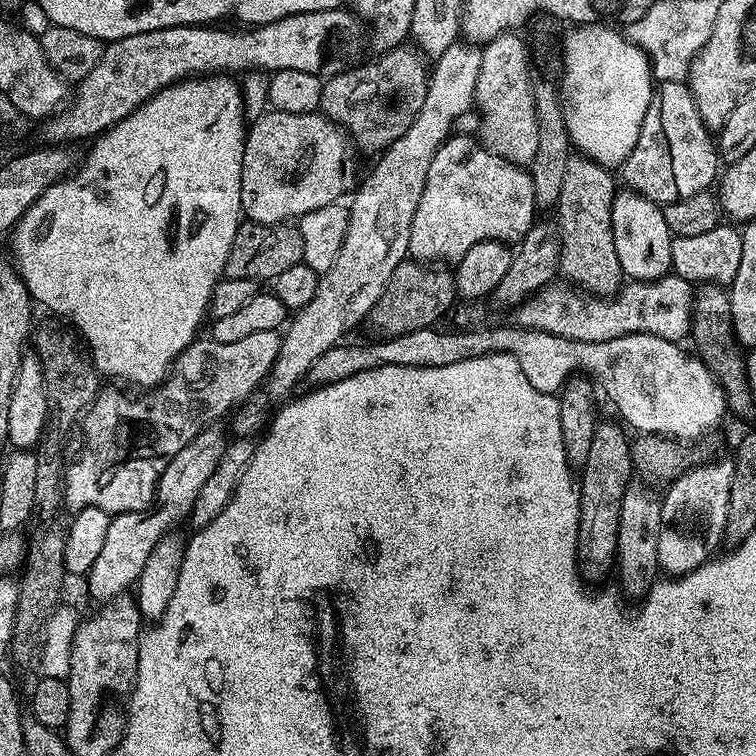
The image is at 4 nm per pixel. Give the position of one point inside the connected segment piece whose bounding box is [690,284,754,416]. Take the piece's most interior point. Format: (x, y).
(711, 316)

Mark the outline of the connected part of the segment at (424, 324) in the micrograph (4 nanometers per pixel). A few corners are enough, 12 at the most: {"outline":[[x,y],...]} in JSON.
{"outline":[[444,266],[390,274],[370,324],[384,338],[439,325],[458,300]]}

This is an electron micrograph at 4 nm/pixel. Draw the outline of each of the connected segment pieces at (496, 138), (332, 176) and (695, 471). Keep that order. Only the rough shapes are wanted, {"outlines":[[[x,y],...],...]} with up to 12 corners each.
{"outlines":[[[482,48],[479,139],[511,164],[538,154],[530,48]],[[319,111],[246,128],[241,213],[299,221],[358,184],[352,137]],[[731,459],[681,471],[660,501],[658,565],[685,576],[724,540]]]}

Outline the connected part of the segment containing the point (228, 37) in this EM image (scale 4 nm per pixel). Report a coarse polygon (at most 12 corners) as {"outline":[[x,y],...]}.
{"outline":[[341,6],[105,47],[45,141],[91,141],[197,76],[336,76],[366,48]]}

